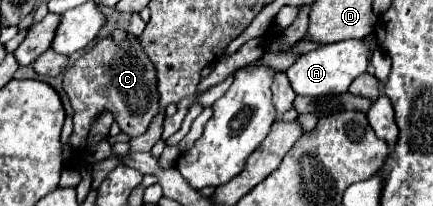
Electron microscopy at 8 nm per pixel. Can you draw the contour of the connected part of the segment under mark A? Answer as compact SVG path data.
M349 39L341 43L321 45L315 51L301 55L295 61L295 65L289 67L287 77L297 95L317 97L317 95L329 95L329 93L345 93L353 83L353 79L357 79L367 71L369 51L371 51L371 45L365 43L363 39Z

